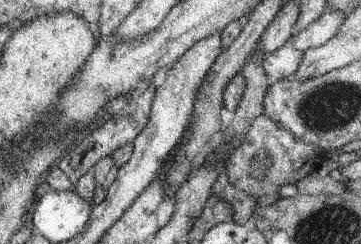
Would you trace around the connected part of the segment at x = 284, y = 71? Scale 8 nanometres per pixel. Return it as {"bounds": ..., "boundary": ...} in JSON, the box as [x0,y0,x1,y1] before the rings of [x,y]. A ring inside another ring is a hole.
{"bounds":[262,43,305,81],"boundary":[[[288,43],[279,47],[274,53],[264,56],[262,67],[271,81],[284,78],[295,79],[298,69],[303,63],[305,52],[297,50]]]}

